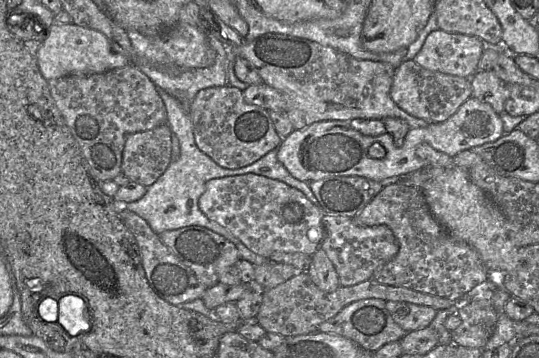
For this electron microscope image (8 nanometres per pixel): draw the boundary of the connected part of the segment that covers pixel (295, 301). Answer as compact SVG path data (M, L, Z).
M299 271L299 273L276 287L262 290L262 293L263 301L255 318L255 322L266 332L279 334L284 337L316 332L321 323L337 315L350 303L362 299L375 298L385 301L400 301L430 306L436 310L450 307L457 308L458 302L456 299L433 296L408 288L379 284L371 279L353 286L339 286L333 292L324 292L312 282L306 271Z

